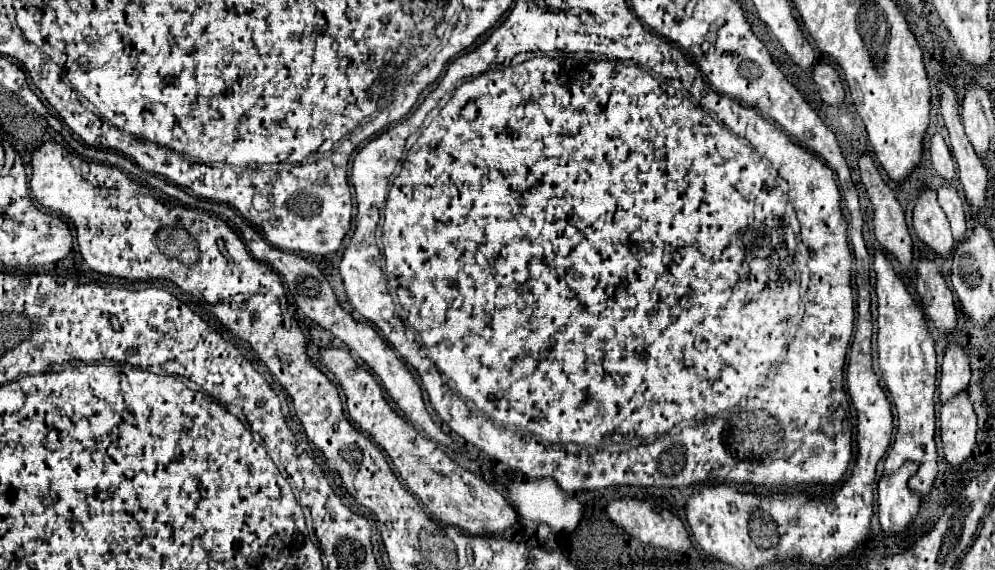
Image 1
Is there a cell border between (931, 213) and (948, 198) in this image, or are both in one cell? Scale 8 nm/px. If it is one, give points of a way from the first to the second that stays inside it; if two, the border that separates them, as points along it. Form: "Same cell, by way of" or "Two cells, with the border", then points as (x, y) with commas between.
Two cells, with the border (937, 191), (940, 207), (945, 211), (945, 214), (947, 215), (948, 223), (951, 227), (952, 237), (954, 238), (955, 242)

